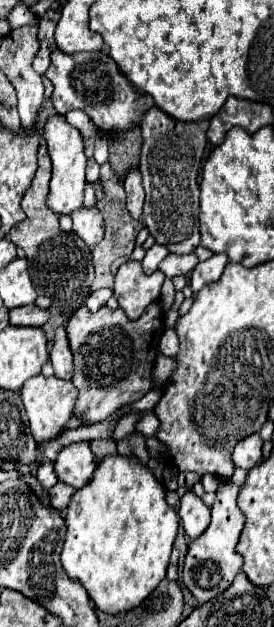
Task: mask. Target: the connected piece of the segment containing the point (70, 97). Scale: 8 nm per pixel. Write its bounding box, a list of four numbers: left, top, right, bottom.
[46,51,154,131]

